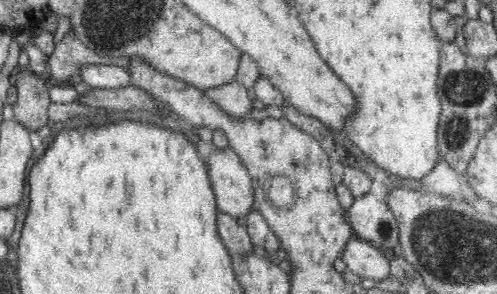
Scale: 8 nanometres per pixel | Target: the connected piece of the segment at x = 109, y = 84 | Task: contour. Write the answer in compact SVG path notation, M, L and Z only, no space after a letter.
M81 65L79 75L94 89L119 89L131 85L132 77L127 69L119 66Z

